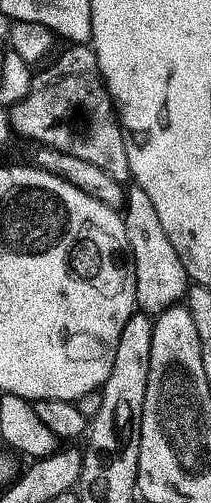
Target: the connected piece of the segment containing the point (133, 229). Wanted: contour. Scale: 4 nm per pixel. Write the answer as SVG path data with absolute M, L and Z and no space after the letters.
M138 186L128 191L124 220L136 276L138 305L145 308L145 305L153 304L161 310L169 309L180 299L179 294L183 296L188 293L191 278L184 259L167 236L166 229L163 228L155 204Z

